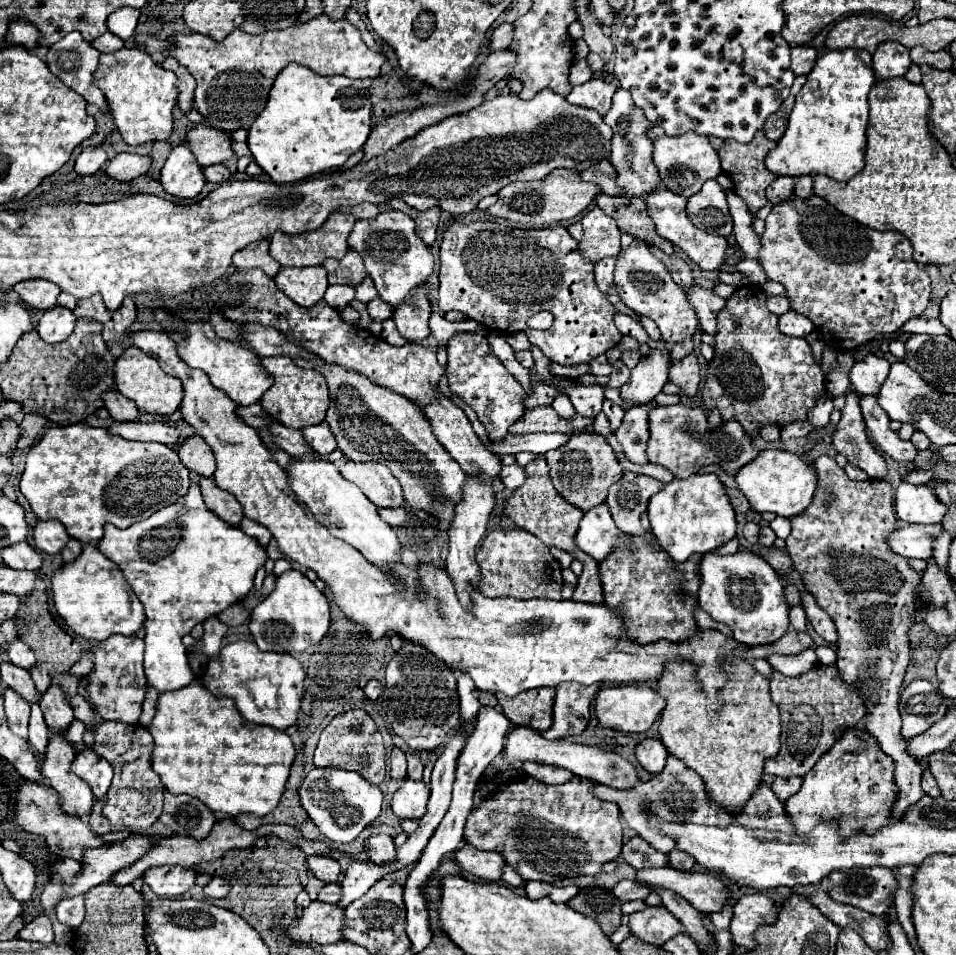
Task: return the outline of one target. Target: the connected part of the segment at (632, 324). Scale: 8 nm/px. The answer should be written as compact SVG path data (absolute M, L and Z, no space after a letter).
M616 313L614 323L616 323L616 327L620 329L620 333L622 333L622 335L632 335L632 337L636 337L636 339L638 339L638 343L640 343L640 345L648 345L648 341L650 341L648 333L646 333L646 331L642 329L642 325L640 325L638 321L634 321L632 317Z

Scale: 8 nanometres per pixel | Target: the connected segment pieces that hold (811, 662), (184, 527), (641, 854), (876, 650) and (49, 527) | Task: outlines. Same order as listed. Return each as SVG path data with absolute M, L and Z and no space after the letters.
M802 651L798 655L770 655L768 663L788 677L798 677L802 673L808 673L816 665L816 653L814 651Z
M190 481L190 489L184 497L180 497L180 501L156 511L152 517L138 521L128 529L104 525L104 537L98 543L98 549L122 569L128 585L144 605L144 613L146 613L144 673L148 685L160 693L186 687L194 681L194 671L188 665L182 637L190 633L196 623L202 623L204 619L218 615L226 607L242 601L254 585L256 571L268 559L266 547L262 547L254 537L246 535L240 527L228 525L214 511L206 507L198 481Z
M632 837L630 841L624 843L622 847L622 857L628 865L634 869L644 869L644 867L666 867L668 865L668 855L656 851L652 845L648 845L642 837Z
M826 455L816 459L816 473L818 473L818 491L816 491L816 495L814 495L810 507L806 509L806 513L800 513L800 515L796 515L796 517L790 519L790 521L792 521L792 533L790 533L788 539L786 539L786 547L788 547L788 553L790 553L790 557L792 557L792 561L794 561L796 569L798 569L798 573L802 575L804 583L806 583L808 591L814 595L816 603L830 615L830 619L832 619L834 625L836 625L836 631L838 631L838 661L836 661L836 667L840 669L844 681L848 681L850 685L856 685L856 689L858 689L860 695L864 697L866 711L870 713L868 723L866 723L868 733L874 735L874 737L878 739L882 751L888 753L888 755L894 759L894 763L896 763L896 785L898 785L898 789L900 789L900 797L898 797L898 801L896 801L896 805L894 805L894 809L892 809L892 817L900 817L900 813L904 813L904 809L906 809L908 805L912 805L912 801L918 801L918 799L924 795L924 791L922 791L922 787L920 787L922 767L920 767L920 763L918 763L916 759L912 759L912 757L906 753L906 741L904 741L904 737L900 735L900 713L898 713L898 691L900 691L900 685L902 685L902 679L904 679L906 665L908 665L908 661L910 661L910 643L908 643L906 633L908 633L908 629L910 629L910 625L912 625L912 617L914 617L914 613L912 613L912 599L914 599L914 595L916 595L916 587L920 585L920 579L922 579L922 577L910 567L910 563L908 563L906 557L894 553L894 551L890 549L890 545L888 545L888 535L892 535L892 533L896 531L896 527L898 527L898 519L896 519L896 513L894 513L894 487L892 487L890 481L878 481L878 479L852 481L852 479L848 479L848 475L844 473L844 469L838 467L838 463L836 463L832 457L826 457Z
M38 521L34 527L34 541L40 551L56 555L66 547L70 537L60 521Z

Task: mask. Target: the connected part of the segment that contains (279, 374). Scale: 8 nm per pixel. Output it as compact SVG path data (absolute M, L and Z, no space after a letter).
M262 357L264 369L274 377L274 385L262 395L260 405L282 425L292 429L304 429L324 421L328 409L328 385L324 377L314 369L302 369L294 365L290 357Z

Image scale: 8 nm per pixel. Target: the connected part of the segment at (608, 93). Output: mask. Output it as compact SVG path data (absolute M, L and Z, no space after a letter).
M590 79L578 87L572 87L566 101L572 105L594 109L604 117L606 111L610 109L610 101L612 101L614 91L616 91L616 87L608 85L604 79Z

